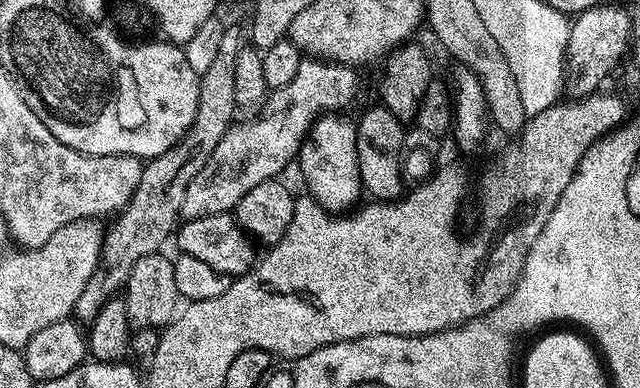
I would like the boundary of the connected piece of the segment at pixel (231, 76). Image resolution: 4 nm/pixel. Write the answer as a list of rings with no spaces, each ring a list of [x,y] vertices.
[[[233,28],[223,32],[223,40],[219,44],[219,53],[215,61],[207,67],[207,72],[199,76],[199,104],[195,112],[195,120],[191,128],[167,152],[157,158],[150,158],[141,167],[139,184],[126,204],[125,209],[116,215],[113,227],[108,227],[105,240],[101,245],[101,264],[97,271],[87,280],[87,288],[75,300],[72,317],[78,323],[88,324],[99,316],[103,304],[120,295],[131,276],[131,268],[143,260],[143,256],[151,256],[162,249],[165,241],[170,241],[176,231],[183,208],[183,196],[187,196],[187,184],[199,176],[199,168],[211,160],[211,152],[215,152],[215,144],[223,140],[229,127],[234,125],[233,113],[239,109],[235,96],[235,60],[239,56],[243,39]]]

